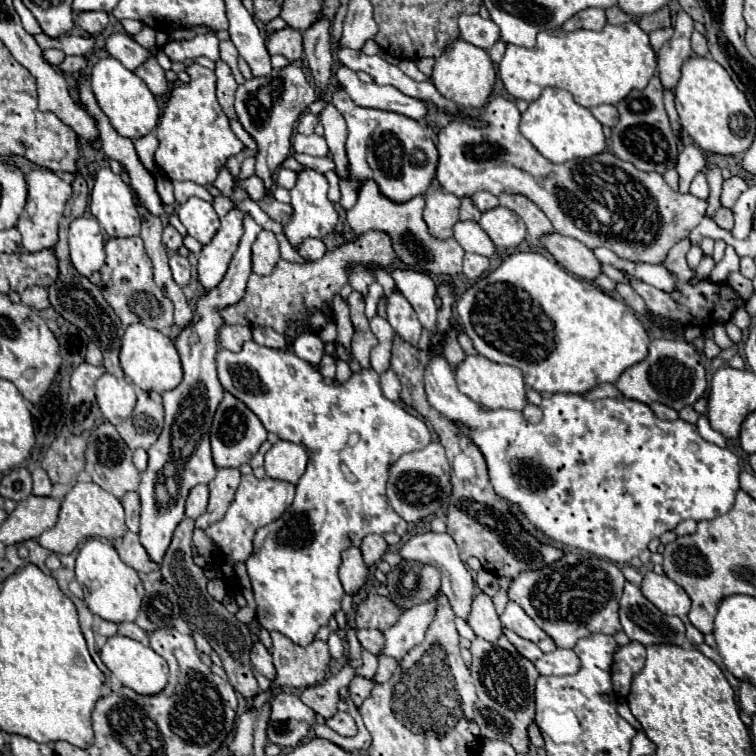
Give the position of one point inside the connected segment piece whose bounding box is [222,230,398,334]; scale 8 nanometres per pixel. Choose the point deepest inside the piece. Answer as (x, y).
(272, 300)

